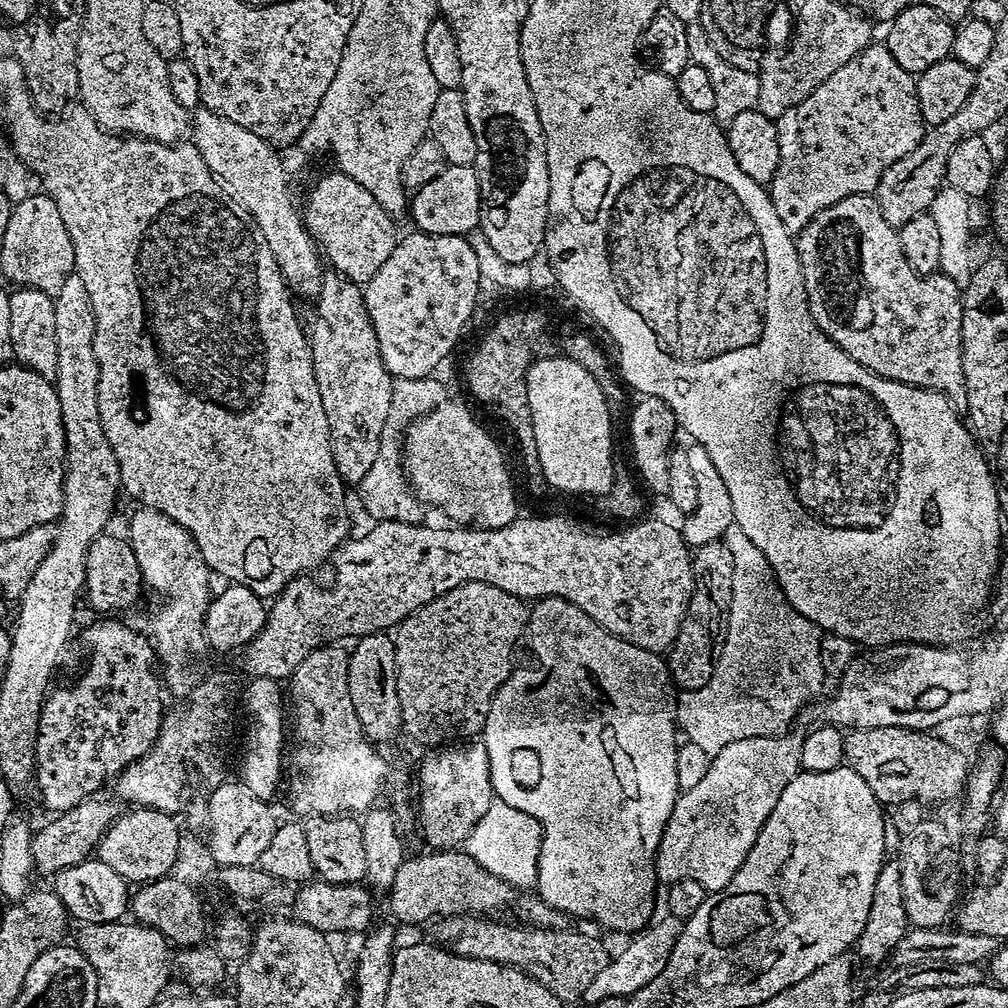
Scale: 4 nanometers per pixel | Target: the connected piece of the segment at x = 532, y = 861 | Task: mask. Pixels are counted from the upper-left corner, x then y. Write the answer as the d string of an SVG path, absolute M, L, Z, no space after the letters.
M492 802L489 809L482 814L482 818L478 818L474 830L470 830L470 834L464 839L462 848L482 870L506 882L511 888L531 889L536 883L540 853L540 824L534 818L530 818L530 814L514 810L514 806Z

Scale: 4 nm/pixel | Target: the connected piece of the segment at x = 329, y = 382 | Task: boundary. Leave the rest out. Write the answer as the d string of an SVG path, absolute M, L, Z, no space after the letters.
M339 274L325 275L321 282L320 295L314 300L316 317L310 324L310 347L314 378L318 382L318 395L322 397L322 410L326 410L328 431L332 437L330 450L336 472L345 485L356 486L378 462L380 439L384 436L390 412L391 390L394 378L384 369L380 358L374 328L365 312L364 293L361 285L345 280Z

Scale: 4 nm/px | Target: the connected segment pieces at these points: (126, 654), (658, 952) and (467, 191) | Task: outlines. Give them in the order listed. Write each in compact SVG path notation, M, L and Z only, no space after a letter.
M100 618L97 624L92 624L84 632L84 644L88 647L88 665L84 668L84 673L73 682L69 688L60 688L56 693L49 695L44 703L40 705L40 721L38 722L38 734L36 735L36 770L34 773L34 785L40 791L40 800L49 808L52 814L64 813L67 808L73 808L75 804L93 795L100 782L118 774L128 767L133 761L140 759L148 752L149 748L156 741L156 735L160 731L160 722L162 719L162 711L160 712L160 688L162 692L162 684L154 673L148 669L148 659L153 659L154 653L152 645L143 631L135 632L132 628L127 628L124 624L118 624L110 618Z
M667 914L661 916L661 920L653 919L647 926L641 928L629 939L632 941L613 960L611 957L603 964L598 970L598 975L591 980L590 986L586 986L582 997L583 1003L594 1006L598 1002L602 1002L602 998L633 996L642 986L646 986L646 982L654 982L654 978L658 978L658 974L662 974L662 966L666 966L678 938L682 934L684 921L678 919L677 916Z
M448 164L438 174L438 178L430 178L430 182L426 182L426 186L415 189L410 196L410 217L417 229L421 232L428 232L432 236L462 236L467 237L469 234L475 233L480 227L480 183L476 177L472 164Z

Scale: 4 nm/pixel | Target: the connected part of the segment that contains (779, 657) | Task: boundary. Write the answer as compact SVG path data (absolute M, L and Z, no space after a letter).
M733 522L722 538L732 555L732 585L726 609L726 623L722 628L722 643L714 660L714 674L706 686L693 692L681 691L676 700L676 722L686 740L700 746L709 754L730 746L738 738L758 738L759 736L778 736L793 723L796 711L811 696L820 692L826 683L822 662L818 658L818 646L822 635L816 627L798 610L788 604L788 599L776 584L776 575L766 562L766 554L742 534L742 530Z

